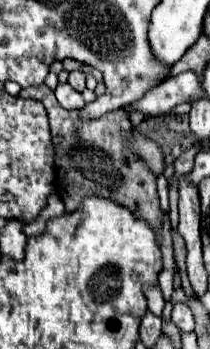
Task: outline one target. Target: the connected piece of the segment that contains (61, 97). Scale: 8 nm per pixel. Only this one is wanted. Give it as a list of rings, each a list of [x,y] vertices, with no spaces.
[[[60,83],[56,87],[56,99],[64,109],[82,109],[86,103],[78,91],[74,91],[68,83]]]

